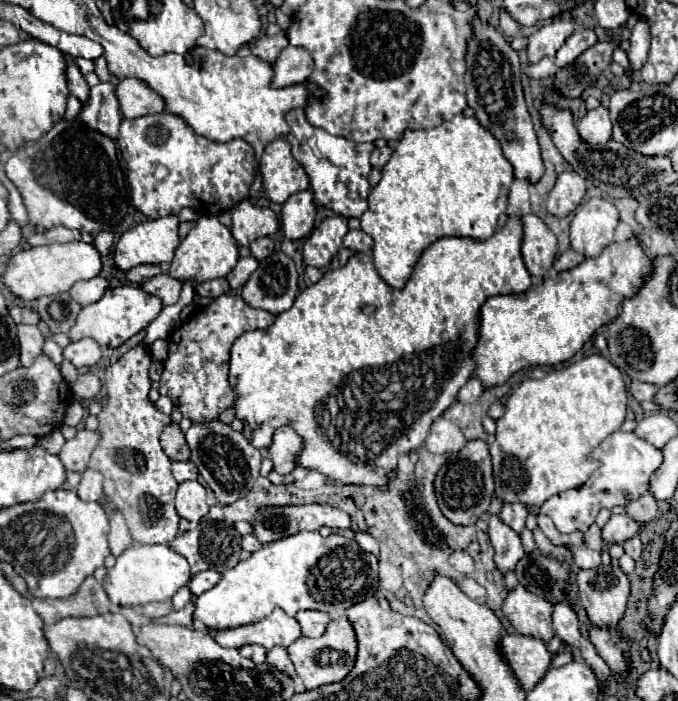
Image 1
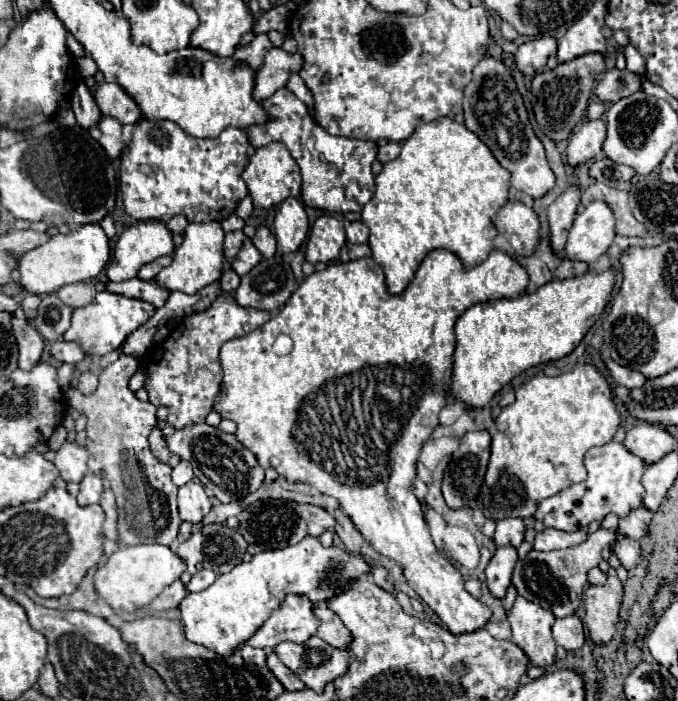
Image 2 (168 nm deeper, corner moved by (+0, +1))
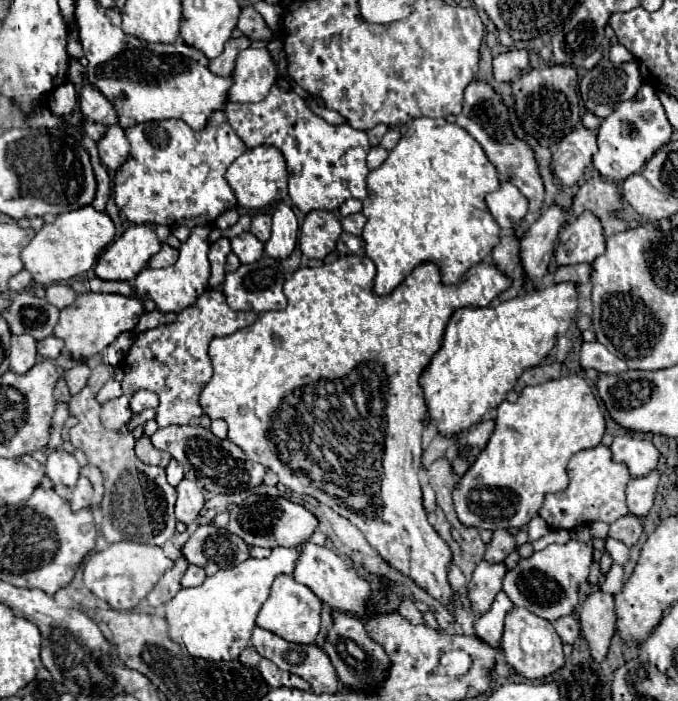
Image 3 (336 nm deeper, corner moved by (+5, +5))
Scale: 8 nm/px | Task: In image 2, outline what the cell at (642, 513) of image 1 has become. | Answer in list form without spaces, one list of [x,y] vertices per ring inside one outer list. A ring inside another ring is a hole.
[[[638,507],[630,515],[620,519],[618,535],[624,535],[624,537],[634,539],[634,541],[640,541],[648,533],[650,519],[652,519],[652,513],[646,507]]]

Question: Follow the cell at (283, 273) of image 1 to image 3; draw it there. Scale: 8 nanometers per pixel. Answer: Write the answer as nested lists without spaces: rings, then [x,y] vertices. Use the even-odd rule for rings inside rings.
[[[263,255],[259,261],[241,265],[237,271],[227,273],[225,283],[223,283],[223,293],[227,297],[227,303],[233,311],[273,311],[273,309],[283,309],[287,307],[287,299],[283,295],[283,283],[285,283],[285,271],[281,263],[273,257]]]

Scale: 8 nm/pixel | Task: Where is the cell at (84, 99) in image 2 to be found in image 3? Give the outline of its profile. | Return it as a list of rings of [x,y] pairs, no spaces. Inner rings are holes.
[[[83,121],[83,129],[85,133],[93,139],[93,141],[99,141],[103,137],[103,131],[105,131],[105,125],[103,123],[91,123],[91,121]]]

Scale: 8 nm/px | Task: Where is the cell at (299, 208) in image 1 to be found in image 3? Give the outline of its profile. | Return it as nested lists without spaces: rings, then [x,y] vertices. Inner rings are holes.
[[[277,203],[273,211],[271,239],[265,243],[265,253],[275,259],[287,259],[297,245],[299,223],[293,209],[287,203]]]

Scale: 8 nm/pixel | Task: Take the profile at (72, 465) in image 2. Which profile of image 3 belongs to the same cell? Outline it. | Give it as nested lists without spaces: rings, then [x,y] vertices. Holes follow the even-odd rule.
[[[53,449],[47,455],[45,469],[47,469],[47,477],[55,485],[63,483],[63,485],[69,485],[69,487],[73,487],[77,483],[77,477],[79,477],[79,471],[81,471],[77,459],[63,449]]]

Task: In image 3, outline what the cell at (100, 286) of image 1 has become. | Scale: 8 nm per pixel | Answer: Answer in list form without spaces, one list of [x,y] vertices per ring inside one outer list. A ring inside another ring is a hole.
[[[55,283],[55,285],[49,285],[47,287],[47,301],[53,303],[55,307],[59,309],[65,309],[69,307],[73,301],[75,301],[75,291],[69,287],[69,285],[61,285],[61,283]]]

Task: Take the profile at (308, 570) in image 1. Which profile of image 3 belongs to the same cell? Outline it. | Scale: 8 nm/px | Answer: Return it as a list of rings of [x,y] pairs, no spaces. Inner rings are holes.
[[[277,547],[265,559],[247,559],[235,567],[217,571],[197,587],[181,589],[165,605],[171,639],[175,639],[175,643],[179,643],[187,653],[201,659],[237,659],[239,653],[249,645],[259,607],[263,607],[267,601],[271,583],[277,575],[293,575],[299,555],[299,547]]]

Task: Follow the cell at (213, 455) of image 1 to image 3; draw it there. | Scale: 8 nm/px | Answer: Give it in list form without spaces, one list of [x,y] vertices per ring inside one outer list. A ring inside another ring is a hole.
[[[171,425],[165,429],[157,429],[155,435],[151,435],[151,443],[157,449],[169,451],[173,459],[177,459],[189,477],[193,477],[205,491],[209,493],[241,493],[245,489],[251,489],[263,481],[265,467],[261,463],[253,463],[247,459],[243,449],[239,449],[229,439],[215,437],[209,429],[201,425]]]

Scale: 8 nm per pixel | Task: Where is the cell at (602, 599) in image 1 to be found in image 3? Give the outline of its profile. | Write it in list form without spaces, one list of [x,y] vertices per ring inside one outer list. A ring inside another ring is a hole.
[[[605,591],[589,593],[583,607],[581,607],[579,623],[581,623],[583,637],[589,643],[593,659],[597,663],[601,663],[607,655],[609,641],[615,633],[613,595],[605,593]]]

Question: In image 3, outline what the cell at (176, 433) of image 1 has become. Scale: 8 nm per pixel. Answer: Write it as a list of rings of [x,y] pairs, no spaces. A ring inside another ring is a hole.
[[[143,435],[137,445],[135,445],[135,453],[137,457],[143,461],[143,463],[149,463],[149,465],[159,465],[159,467],[167,467],[167,463],[171,461],[171,455],[167,451],[159,451],[153,447],[151,439],[147,435]]]

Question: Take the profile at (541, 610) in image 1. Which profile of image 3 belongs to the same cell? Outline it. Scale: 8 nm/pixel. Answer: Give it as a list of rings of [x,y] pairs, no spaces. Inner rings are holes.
[[[513,607],[511,613],[507,613],[501,649],[503,649],[507,663],[525,679],[543,679],[543,677],[551,675],[553,671],[557,671],[565,661],[563,643],[559,639],[559,635],[555,633],[553,625],[547,619],[531,613],[525,607]]]

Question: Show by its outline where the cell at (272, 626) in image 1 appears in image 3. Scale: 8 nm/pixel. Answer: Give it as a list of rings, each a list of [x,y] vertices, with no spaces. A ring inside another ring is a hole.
[[[279,575],[273,581],[269,599],[265,601],[265,605],[259,611],[257,627],[283,637],[285,641],[315,643],[315,637],[319,633],[319,625],[321,625],[321,607],[323,607],[321,599],[309,587],[303,587],[301,583],[297,583],[289,575]]]

